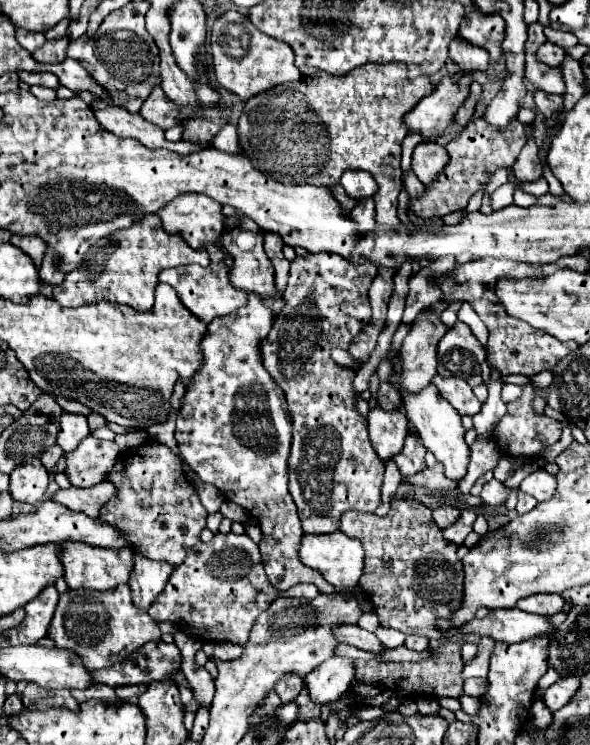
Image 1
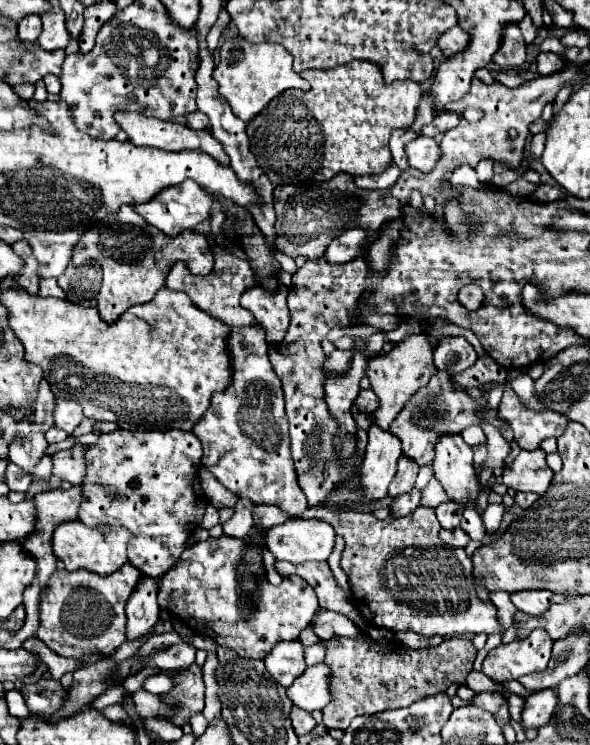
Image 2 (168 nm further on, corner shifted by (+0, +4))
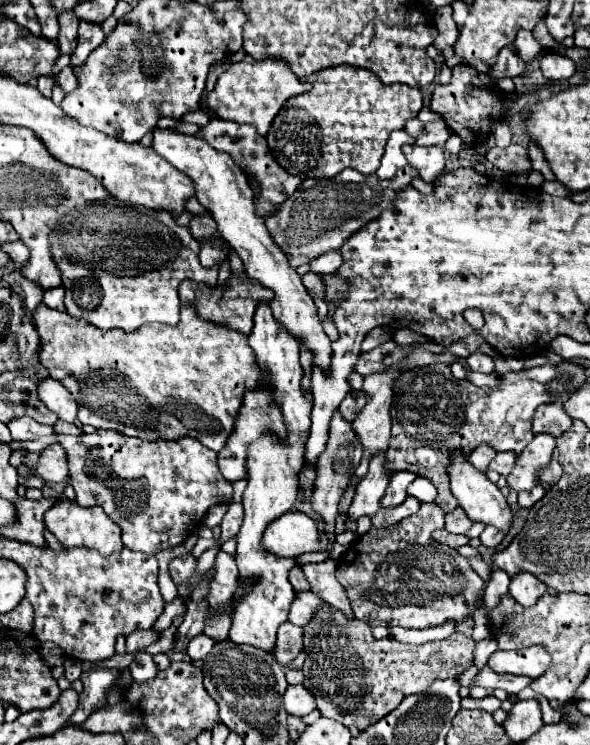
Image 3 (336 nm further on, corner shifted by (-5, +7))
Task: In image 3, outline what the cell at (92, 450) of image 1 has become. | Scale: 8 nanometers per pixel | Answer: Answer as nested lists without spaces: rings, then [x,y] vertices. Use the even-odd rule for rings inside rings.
[[[59,443],[45,447],[39,455],[37,465],[33,467],[33,473],[47,483],[65,481],[69,477],[69,471],[67,471],[67,459],[63,447]]]

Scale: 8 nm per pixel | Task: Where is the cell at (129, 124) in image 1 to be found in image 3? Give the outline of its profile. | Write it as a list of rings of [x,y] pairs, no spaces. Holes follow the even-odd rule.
[[[153,129],[153,149],[157,155],[167,159],[173,167],[183,171],[195,185],[195,195],[199,203],[211,213],[211,217],[217,223],[217,229],[221,237],[237,251],[237,255],[243,259],[245,271],[251,279],[259,281],[263,287],[269,287],[275,293],[275,299],[269,303],[275,321],[285,327],[287,333],[291,333],[299,343],[303,343],[313,353],[313,365],[329,371],[331,367],[331,341],[325,335],[321,321],[317,317],[317,307],[309,293],[305,291],[301,277],[295,269],[289,267],[287,255],[271,243],[271,237],[267,235],[265,221],[255,215],[253,205],[253,189],[247,183],[247,177],[239,173],[239,167],[235,167],[233,159],[229,159],[227,153],[215,151],[209,143],[203,143],[203,139],[195,135],[181,135],[173,133],[171,129]]]

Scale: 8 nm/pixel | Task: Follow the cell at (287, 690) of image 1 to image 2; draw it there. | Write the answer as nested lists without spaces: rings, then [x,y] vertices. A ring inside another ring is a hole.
[[[298,640],[280,642],[264,658],[264,664],[266,664],[268,672],[272,674],[272,678],[286,688],[290,684],[290,680],[298,678],[306,669],[304,648],[302,648],[302,644]]]

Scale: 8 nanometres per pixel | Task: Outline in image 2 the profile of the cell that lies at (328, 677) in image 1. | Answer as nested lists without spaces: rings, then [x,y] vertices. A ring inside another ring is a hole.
[[[324,662],[308,666],[304,674],[298,676],[288,688],[288,698],[294,702],[294,706],[300,706],[308,712],[322,710],[332,700],[330,680],[330,666],[326,666]]]

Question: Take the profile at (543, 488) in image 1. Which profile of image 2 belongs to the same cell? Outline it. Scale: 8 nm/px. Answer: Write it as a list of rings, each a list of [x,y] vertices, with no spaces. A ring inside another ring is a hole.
[[[540,448],[532,452],[522,450],[510,468],[504,470],[502,482],[518,492],[536,492],[542,496],[550,486],[552,474],[546,464],[546,454]]]

